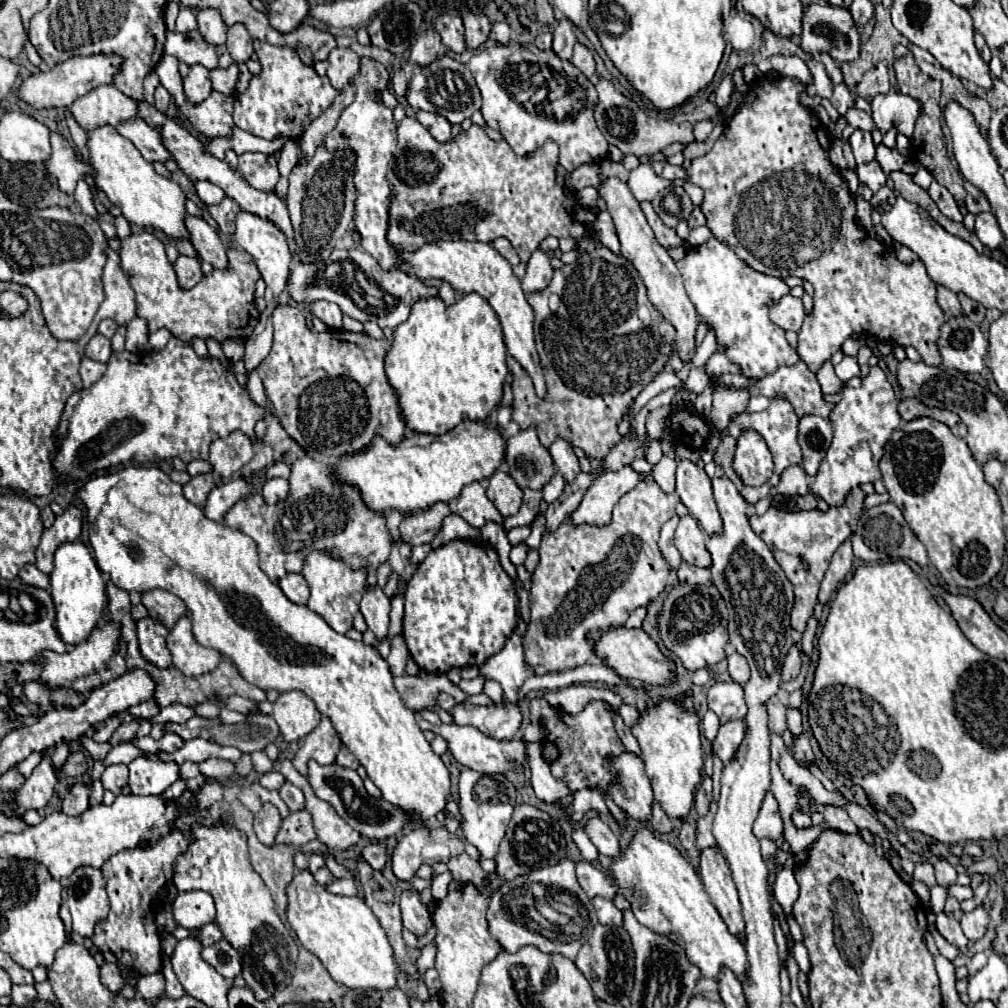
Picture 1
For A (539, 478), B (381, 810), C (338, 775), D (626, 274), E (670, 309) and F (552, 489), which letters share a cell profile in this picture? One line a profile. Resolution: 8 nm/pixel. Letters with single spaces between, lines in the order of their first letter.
A
B C
D
E
F

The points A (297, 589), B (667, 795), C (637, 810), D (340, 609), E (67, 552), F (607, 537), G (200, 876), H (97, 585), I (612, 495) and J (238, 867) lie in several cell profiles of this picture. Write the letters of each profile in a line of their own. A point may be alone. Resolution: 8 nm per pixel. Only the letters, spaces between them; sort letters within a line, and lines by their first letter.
A
B
C
D
E H
F
G J
I

